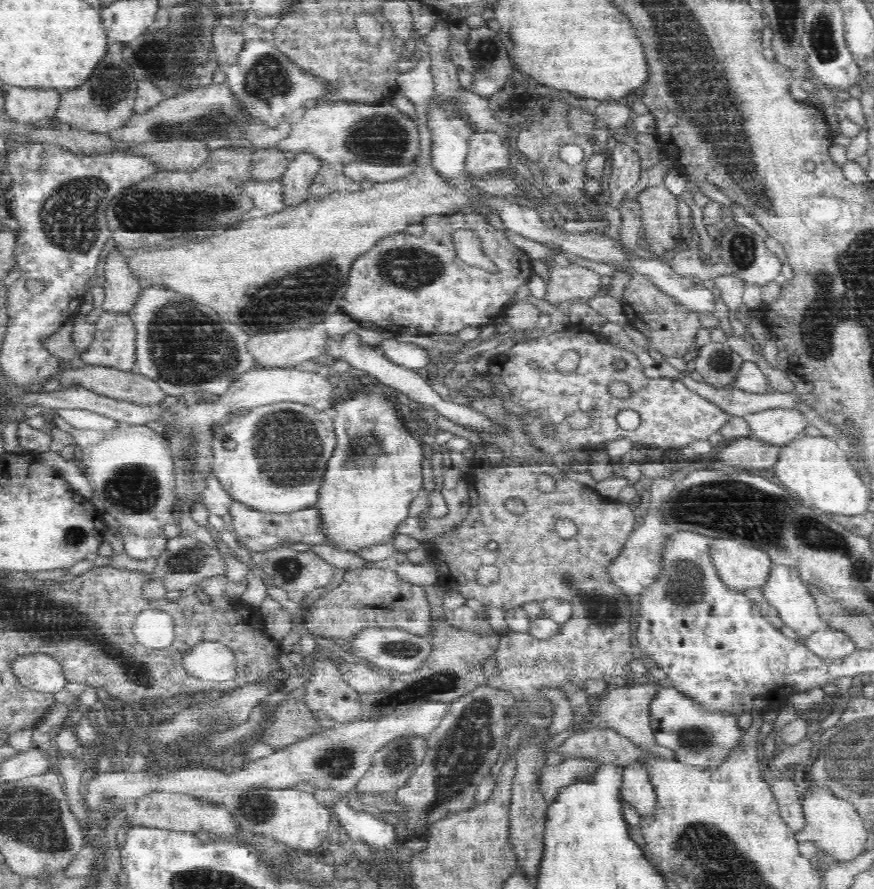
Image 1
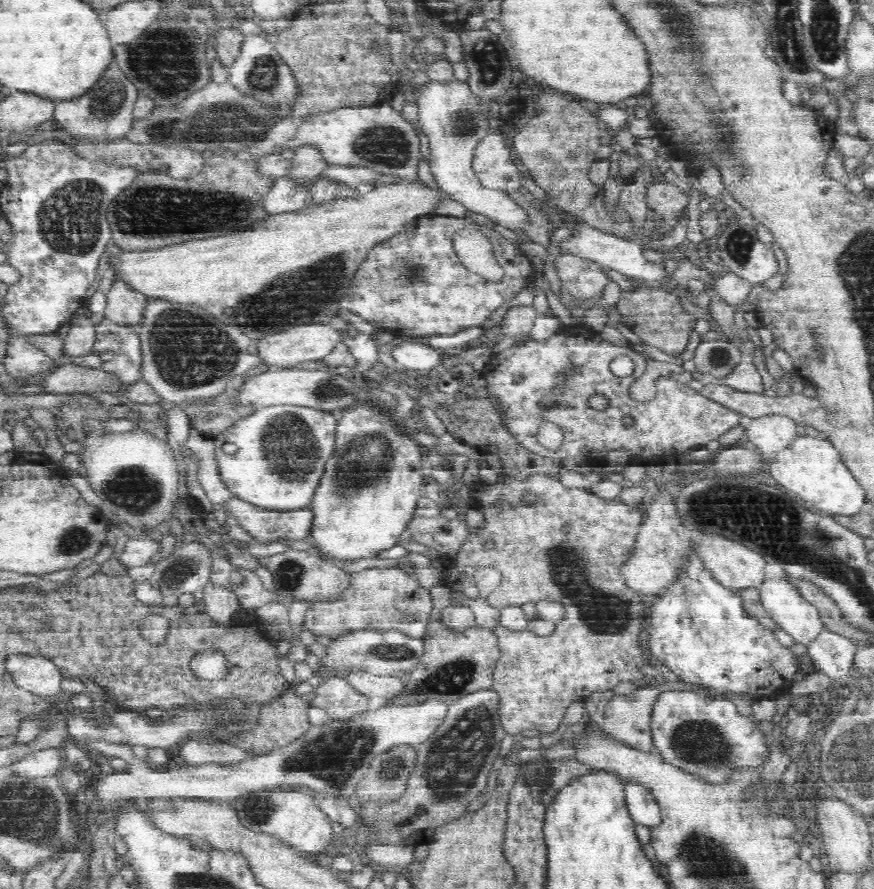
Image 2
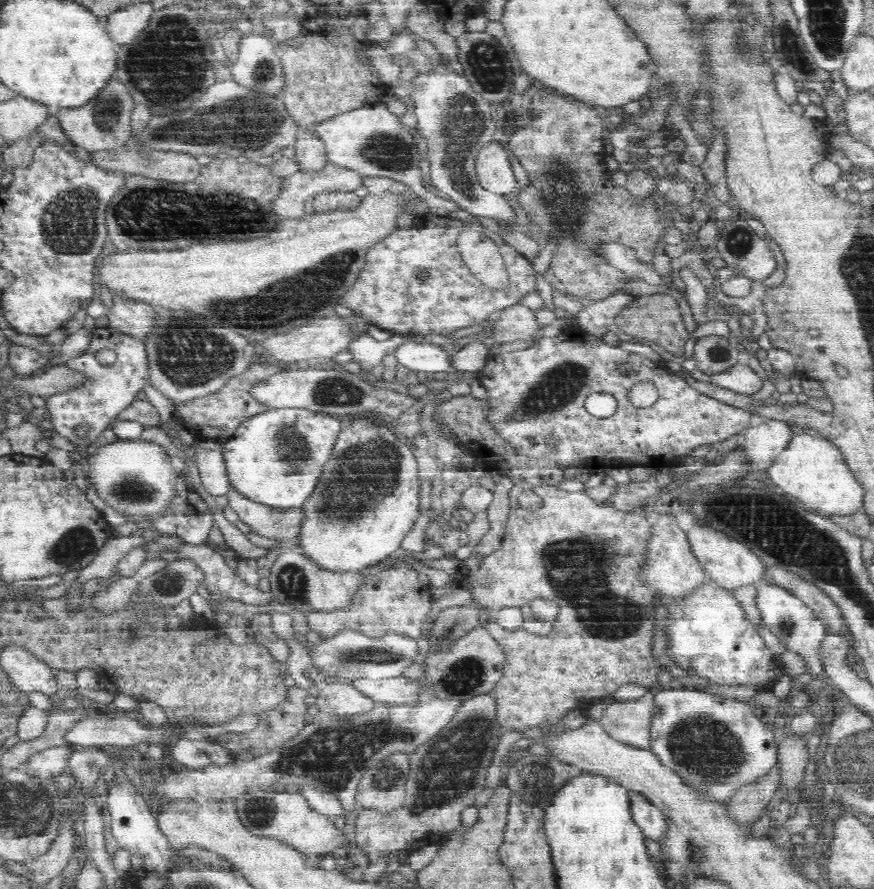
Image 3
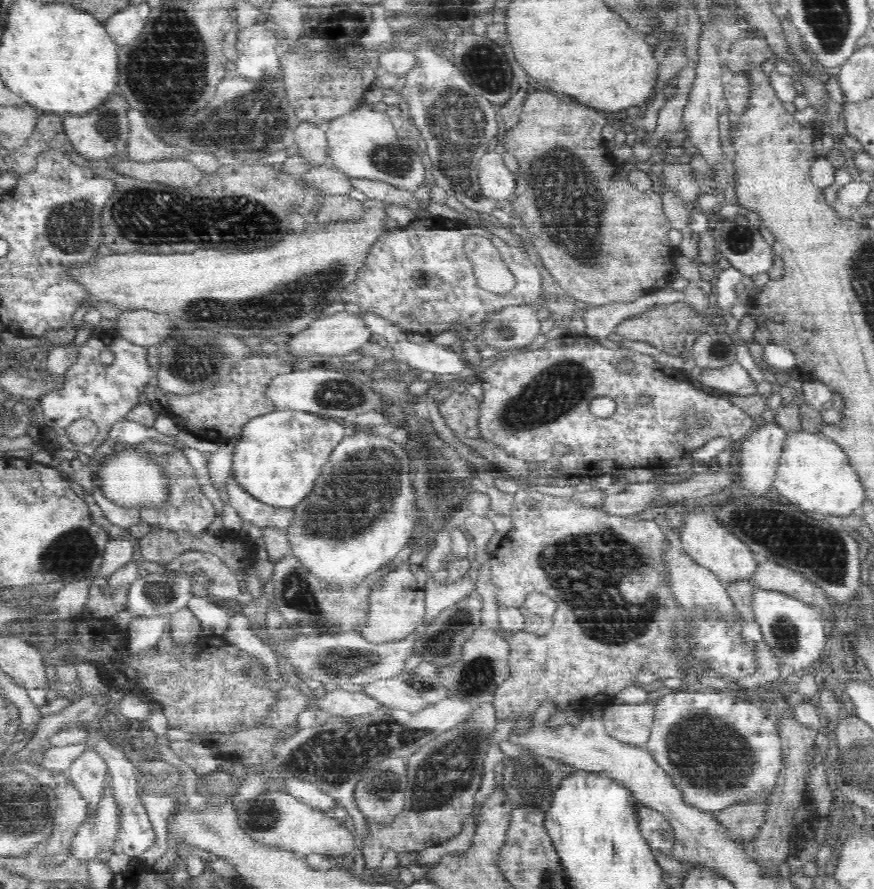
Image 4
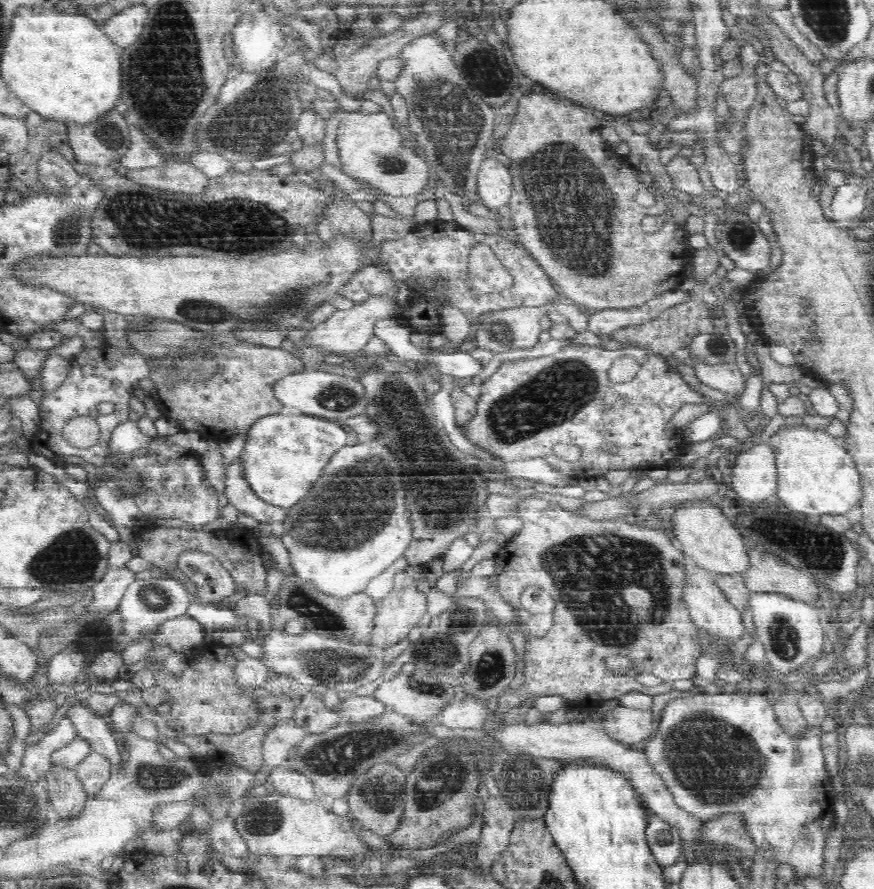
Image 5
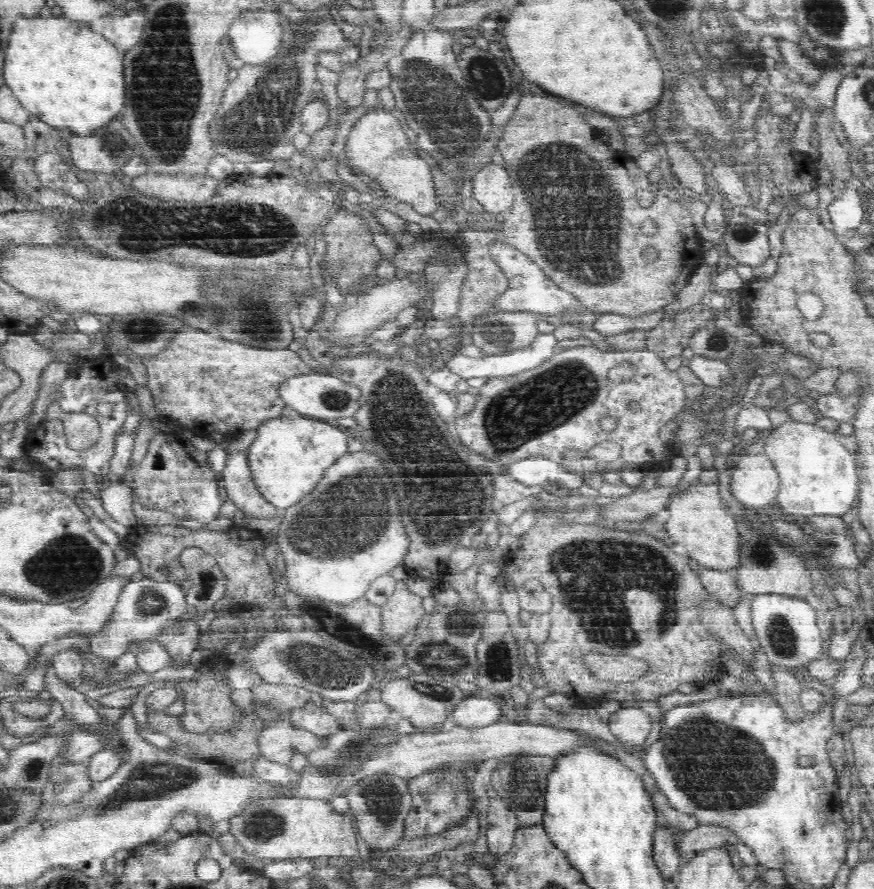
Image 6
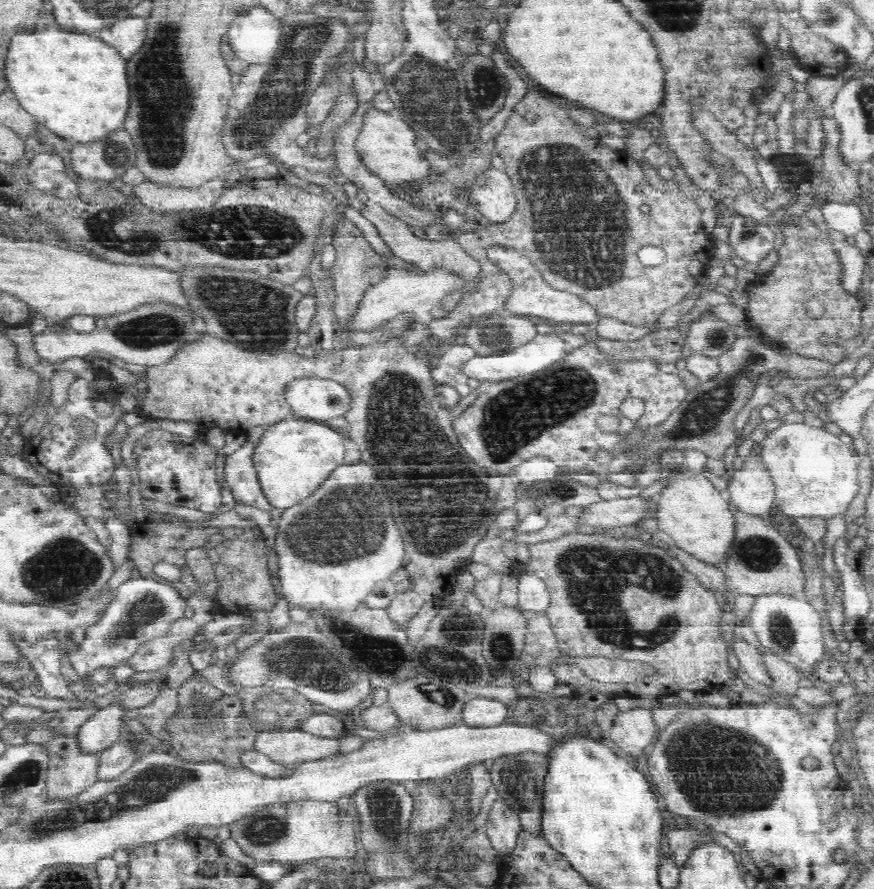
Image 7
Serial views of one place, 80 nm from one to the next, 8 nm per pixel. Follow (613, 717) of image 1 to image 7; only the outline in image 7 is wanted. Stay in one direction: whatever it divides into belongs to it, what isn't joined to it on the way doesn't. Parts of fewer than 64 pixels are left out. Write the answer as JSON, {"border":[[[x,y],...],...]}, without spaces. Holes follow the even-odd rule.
{"border":[[[635,707],[618,712],[606,740],[620,755],[636,760],[657,741],[656,729],[652,709]]]}

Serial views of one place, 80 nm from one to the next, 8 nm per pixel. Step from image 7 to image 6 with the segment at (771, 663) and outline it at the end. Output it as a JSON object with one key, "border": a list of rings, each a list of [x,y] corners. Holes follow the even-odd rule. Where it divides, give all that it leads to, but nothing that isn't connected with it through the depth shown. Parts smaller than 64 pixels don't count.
{"border":[[[772,666],[771,676],[776,685],[776,693],[774,694],[776,703],[786,713],[788,721],[795,723],[805,715],[805,710],[799,699],[803,682],[798,679],[797,675],[790,673],[786,667]]]}

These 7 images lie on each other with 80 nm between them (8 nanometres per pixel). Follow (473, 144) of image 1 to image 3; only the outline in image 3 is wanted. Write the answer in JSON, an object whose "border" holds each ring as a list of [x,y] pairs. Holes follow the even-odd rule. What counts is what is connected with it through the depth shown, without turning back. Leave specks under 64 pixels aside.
{"border":[[[495,139],[476,154],[476,172],[479,183],[496,194],[514,196],[520,188],[506,154],[504,140]]]}

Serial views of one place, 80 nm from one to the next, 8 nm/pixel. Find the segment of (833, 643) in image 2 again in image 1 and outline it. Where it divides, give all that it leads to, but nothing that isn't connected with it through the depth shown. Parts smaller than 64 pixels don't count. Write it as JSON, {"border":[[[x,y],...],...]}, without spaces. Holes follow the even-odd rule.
{"border":[[[828,626],[810,634],[804,642],[816,656],[823,657],[823,660],[840,660],[857,649],[848,635]]]}

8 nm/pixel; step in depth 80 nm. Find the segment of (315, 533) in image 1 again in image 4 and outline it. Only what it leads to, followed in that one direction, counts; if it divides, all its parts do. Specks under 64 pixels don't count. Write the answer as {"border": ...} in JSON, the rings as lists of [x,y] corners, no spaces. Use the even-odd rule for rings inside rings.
{"border":[[[233,476],[225,482],[225,488],[228,503],[235,508],[243,520],[248,520],[262,530],[266,527],[274,527],[286,533],[294,516],[291,508],[277,508],[260,502],[242,489]]]}

